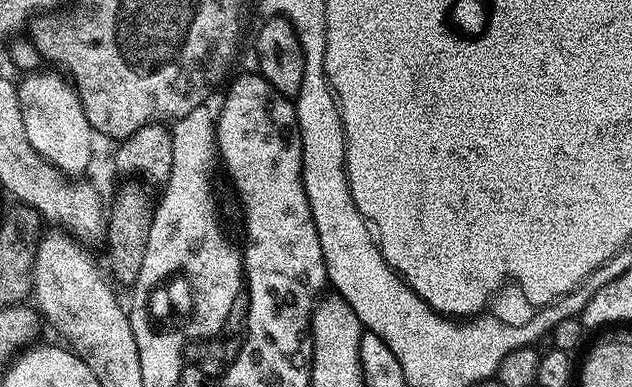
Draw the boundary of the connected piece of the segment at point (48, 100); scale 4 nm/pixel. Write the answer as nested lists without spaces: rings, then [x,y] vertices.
[[[35,71],[25,75],[22,79],[24,81],[19,81],[22,126],[26,126],[26,138],[30,138],[30,146],[34,146],[34,150],[38,150],[44,160],[53,164],[66,177],[80,178],[83,177],[80,175],[89,171],[87,160],[90,122],[71,83],[55,71],[46,71]]]

